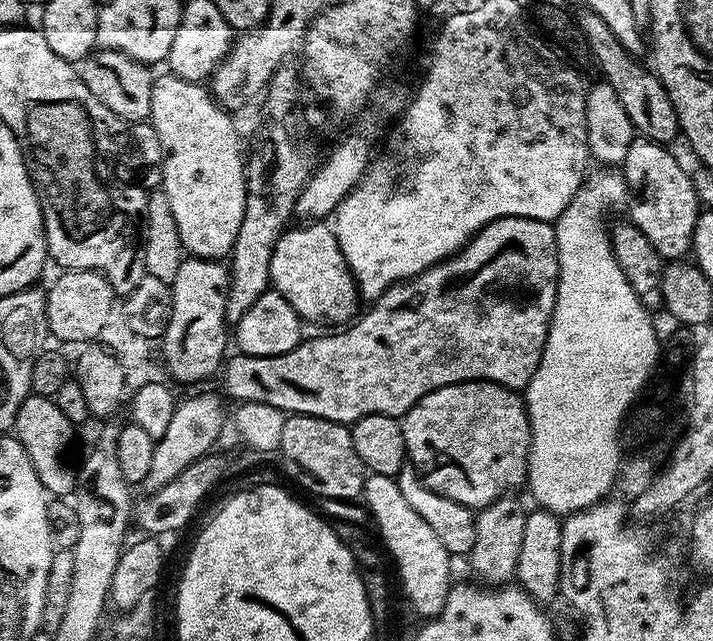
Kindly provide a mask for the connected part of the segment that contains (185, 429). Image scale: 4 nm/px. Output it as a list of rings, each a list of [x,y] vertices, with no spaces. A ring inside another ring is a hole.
[[[208,392],[205,396],[192,396],[189,400],[181,399],[177,403],[166,434],[156,441],[154,458],[150,461],[150,474],[146,474],[143,482],[145,489],[155,490],[166,486],[166,482],[178,478],[178,474],[182,474],[186,466],[205,459],[211,453],[208,451],[219,442],[220,435],[224,432],[224,424],[226,428],[226,412],[224,416],[223,404],[225,401],[217,396]]]

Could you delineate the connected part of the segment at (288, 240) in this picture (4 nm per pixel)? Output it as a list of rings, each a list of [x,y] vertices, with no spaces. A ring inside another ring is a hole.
[[[305,223],[303,226],[285,230],[280,236],[278,246],[274,246],[274,258],[270,258],[270,278],[271,287],[280,292],[286,302],[290,302],[292,309],[300,315],[301,321],[317,320],[318,323],[324,324],[329,320],[330,323],[336,324],[332,326],[344,326],[357,319],[356,307],[362,304],[360,290],[338,246],[336,233],[327,223]]]

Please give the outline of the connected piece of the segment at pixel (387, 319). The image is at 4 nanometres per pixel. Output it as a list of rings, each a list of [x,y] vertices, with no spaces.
[[[498,218],[490,222],[481,232],[469,240],[465,248],[461,248],[455,256],[448,257],[433,268],[427,268],[422,274],[418,274],[413,280],[401,280],[387,288],[380,297],[371,301],[368,313],[361,315],[355,322],[349,323],[343,330],[336,330],[333,336],[316,336],[313,340],[301,339],[294,350],[286,354],[274,354],[273,356],[246,356],[236,354],[223,365],[225,397],[233,396],[233,401],[245,404],[246,402],[266,402],[266,406],[274,406],[286,414],[298,416],[313,416],[314,418],[326,418],[330,422],[347,424],[349,426],[357,420],[382,414],[383,416],[403,417],[420,399],[442,386],[461,384],[467,380],[492,380],[496,384],[502,384],[513,390],[527,389],[532,380],[534,370],[538,370],[538,362],[544,353],[548,327],[554,314],[554,302],[556,301],[556,283],[558,282],[558,250],[556,249],[556,230],[547,220],[535,220],[534,218]]]

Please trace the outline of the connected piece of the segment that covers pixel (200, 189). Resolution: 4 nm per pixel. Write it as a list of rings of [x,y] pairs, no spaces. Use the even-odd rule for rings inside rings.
[[[171,74],[157,75],[152,81],[152,114],[150,117],[151,124],[158,132],[158,139],[164,151],[164,160],[162,173],[164,172],[164,184],[162,191],[166,198],[170,198],[170,210],[174,210],[174,222],[178,222],[178,234],[182,238],[182,246],[188,256],[198,256],[201,260],[218,260],[223,261],[229,255],[238,238],[238,230],[242,226],[242,214],[246,210],[246,194],[248,185],[246,183],[246,156],[240,153],[240,132],[236,129],[233,113],[222,107],[219,102],[213,98],[211,91],[203,83],[195,84],[186,82],[182,78]]]

